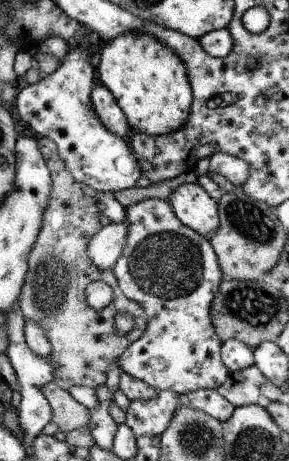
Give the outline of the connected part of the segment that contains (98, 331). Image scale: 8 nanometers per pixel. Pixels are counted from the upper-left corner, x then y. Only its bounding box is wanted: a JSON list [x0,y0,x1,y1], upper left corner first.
[17,137,150,392]

